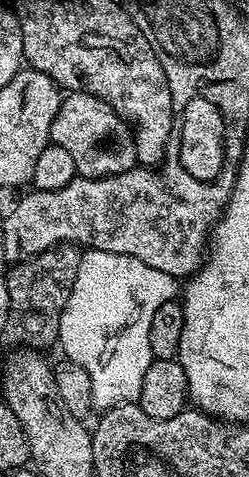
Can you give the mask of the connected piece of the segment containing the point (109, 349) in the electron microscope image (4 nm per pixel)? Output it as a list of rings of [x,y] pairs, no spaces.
[[[93,247],[83,252],[72,295],[68,295],[68,303],[60,315],[56,341],[57,344],[62,344],[62,349],[66,352],[63,354],[69,360],[88,371],[92,379],[95,410],[105,411],[117,405],[137,402],[140,387],[144,387],[144,375],[152,360],[148,343],[148,327],[152,327],[152,315],[156,315],[156,307],[160,307],[160,303],[175,300],[179,289],[179,282],[172,275],[156,271],[156,267],[148,267],[148,263],[135,257]]]

